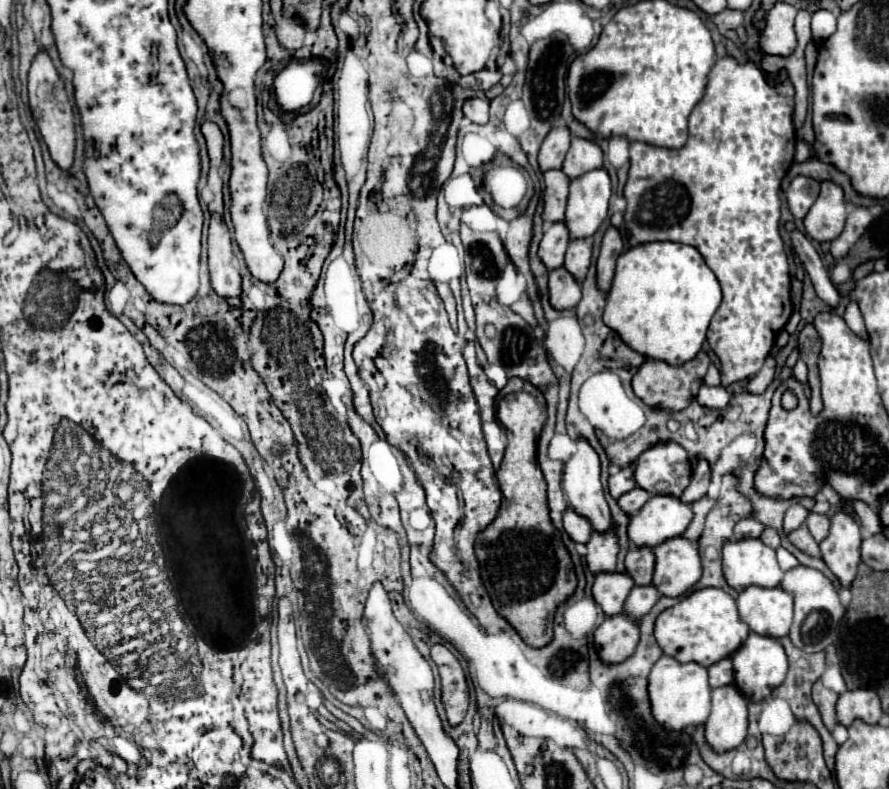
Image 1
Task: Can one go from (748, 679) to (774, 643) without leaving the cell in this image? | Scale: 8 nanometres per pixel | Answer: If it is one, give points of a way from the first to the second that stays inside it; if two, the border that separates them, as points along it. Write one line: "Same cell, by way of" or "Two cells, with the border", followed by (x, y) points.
Same cell, by way of (745, 668), (760, 656)

